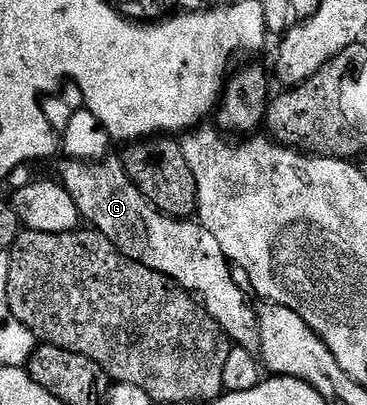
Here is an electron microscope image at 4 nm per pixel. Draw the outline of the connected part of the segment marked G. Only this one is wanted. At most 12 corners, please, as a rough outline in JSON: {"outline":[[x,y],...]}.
{"outline":[[63,159],[81,219],[260,353],[257,307],[196,220],[168,218],[121,159]]}

